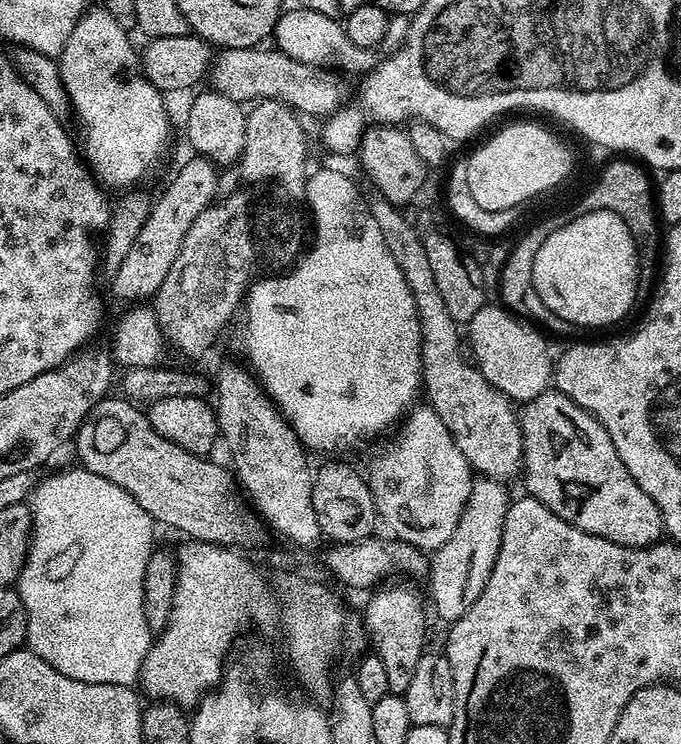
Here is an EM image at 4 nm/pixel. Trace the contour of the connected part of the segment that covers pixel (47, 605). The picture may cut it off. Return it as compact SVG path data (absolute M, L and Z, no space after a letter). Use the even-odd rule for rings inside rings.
M72 466L67 470L60 470L57 476L41 479L36 485L35 492L30 497L32 509L32 539L28 546L28 561L20 572L18 591L20 601L24 603L26 618L28 619L27 647L37 652L54 670L66 674L66 678L74 678L78 682L91 684L117 684L118 686L132 686L139 681L142 662L148 654L154 639L154 633L148 629L146 610L144 609L144 579L146 568L154 551L152 545L152 527L154 521L142 506L126 490L114 486L114 482L106 482L106 478L98 478L98 474L84 471L83 467Z

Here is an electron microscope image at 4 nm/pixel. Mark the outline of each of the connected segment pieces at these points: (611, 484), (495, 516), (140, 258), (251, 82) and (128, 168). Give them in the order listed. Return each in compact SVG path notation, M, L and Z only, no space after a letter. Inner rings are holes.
M545 390L538 398L527 401L519 409L520 434L524 440L522 479L527 495L546 506L558 518L573 524L578 530L606 538L624 548L647 548L665 535L664 519L658 506L634 482L630 470L618 458L610 434L586 410L582 410L568 396L558 390Z
M473 479L470 498L460 515L454 534L441 548L435 549L430 556L430 567L426 573L428 592L432 595L432 604L436 612L447 622L462 618L474 606L478 594L494 570L498 550L502 546L502 522L510 503L510 495L499 480Z
M192 154L189 157L173 174L164 193L152 200L152 208L138 231L137 240L114 272L117 290L124 296L133 296L136 299L133 301L144 302L147 296L148 299L155 297L170 266L174 266L174 258L178 258L190 226L194 226L194 218L198 218L198 214L202 214L202 210L206 210L217 199L216 187L220 176L217 165L204 156Z
M257 46L255 48L225 48L221 49L213 59L210 66L211 87L228 98L232 98L243 104L258 102L265 99L280 99L290 105L295 111L303 115L312 114L319 118L331 115L337 111L342 100L342 84L333 69L310 66L292 60L284 52L277 49Z
M96 6L76 23L70 42L58 57L71 111L84 123L83 155L86 160L88 155L91 171L108 190L131 189L131 184L138 183L163 154L168 140L165 97L138 67L138 52L132 49L128 36L131 35L110 18L103 6Z

